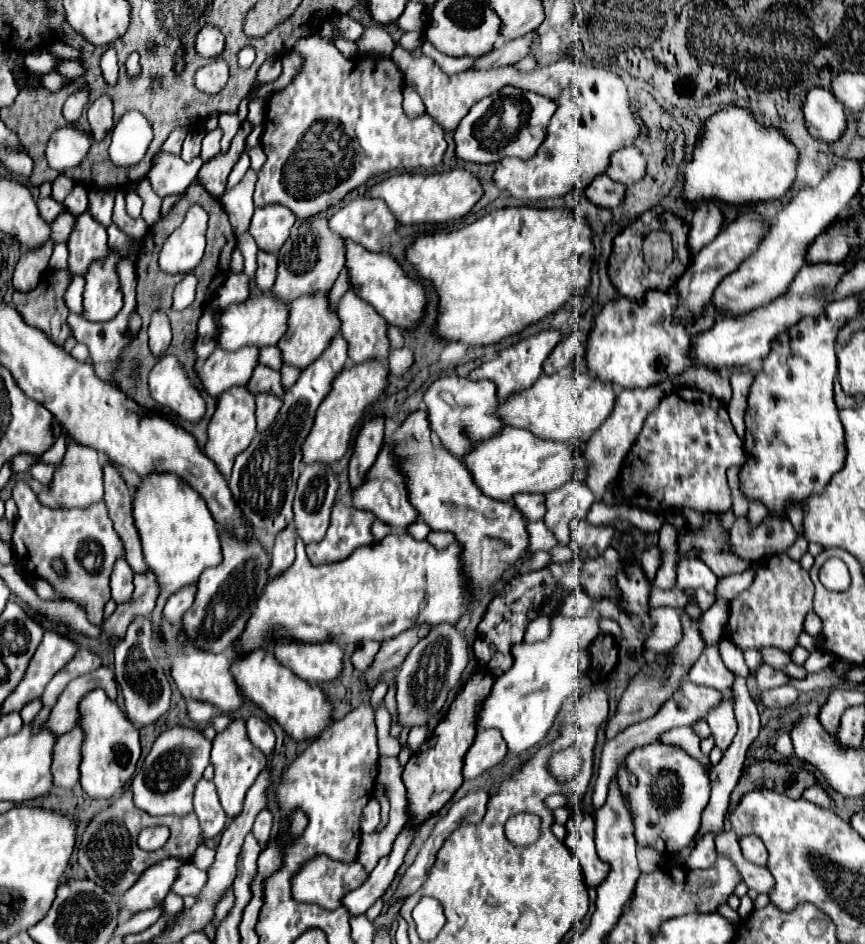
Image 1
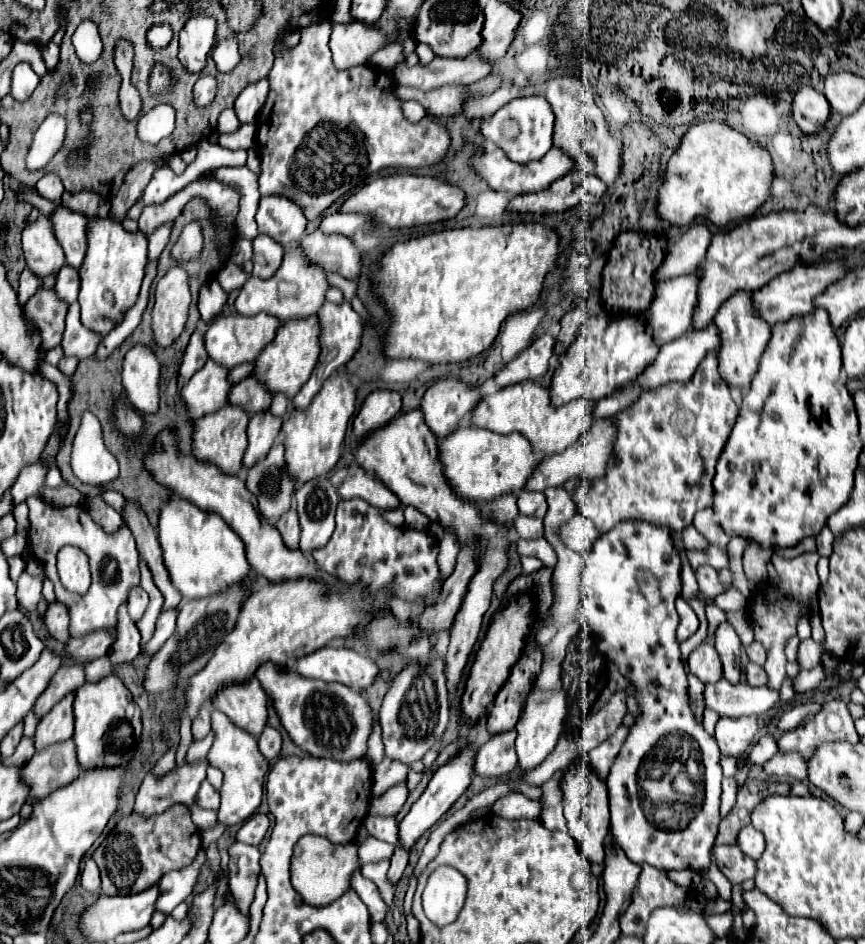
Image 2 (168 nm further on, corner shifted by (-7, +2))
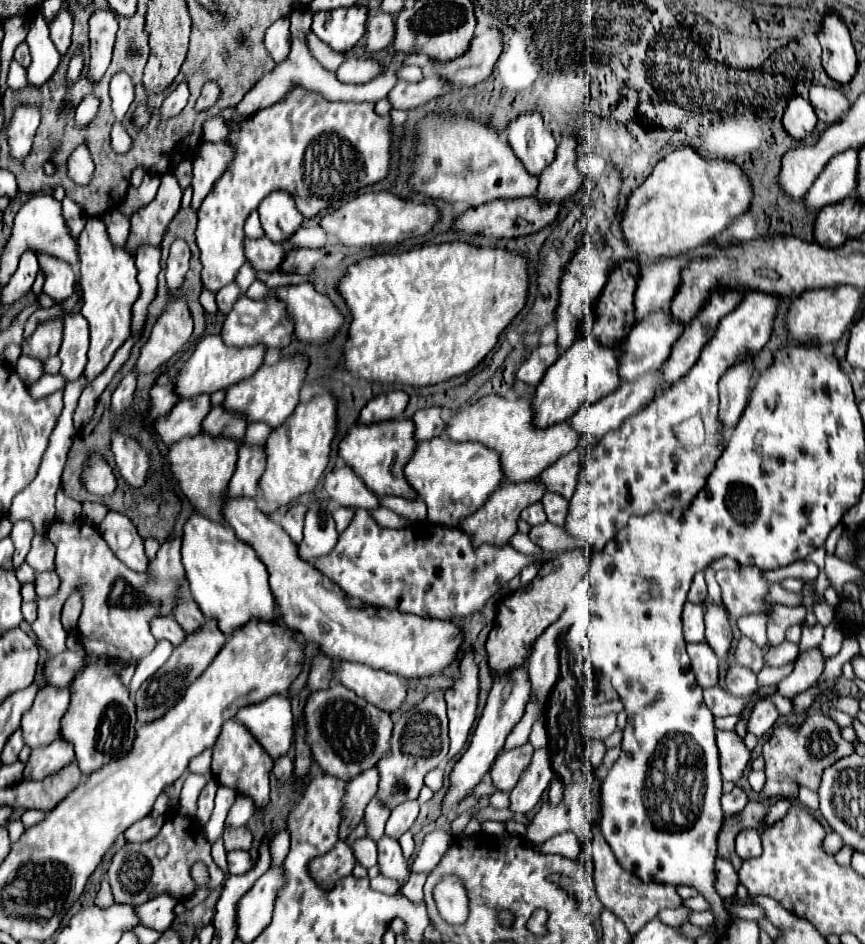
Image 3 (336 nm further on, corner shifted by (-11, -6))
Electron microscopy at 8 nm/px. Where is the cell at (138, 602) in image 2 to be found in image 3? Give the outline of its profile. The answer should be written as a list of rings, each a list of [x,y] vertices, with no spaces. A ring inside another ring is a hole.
[[[155,616],[151,620],[151,634],[157,640],[169,640],[173,646],[179,646],[185,638],[185,632],[177,626],[173,616]]]

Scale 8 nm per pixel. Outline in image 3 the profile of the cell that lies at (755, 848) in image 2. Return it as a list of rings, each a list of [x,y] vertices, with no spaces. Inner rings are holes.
[[[741,830],[737,834],[737,840],[735,840],[735,850],[737,854],[743,858],[743,860],[749,860],[749,858],[757,858],[763,848],[761,848],[761,836],[757,830]]]

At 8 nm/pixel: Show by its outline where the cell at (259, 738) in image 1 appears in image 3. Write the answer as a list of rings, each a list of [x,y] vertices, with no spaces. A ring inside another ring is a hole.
[[[283,754],[283,756],[279,756],[279,758],[275,758],[275,766],[273,766],[273,774],[277,776],[277,778],[281,778],[281,780],[285,780],[285,778],[289,778],[289,774],[293,772],[293,760],[287,756],[287,754]]]

